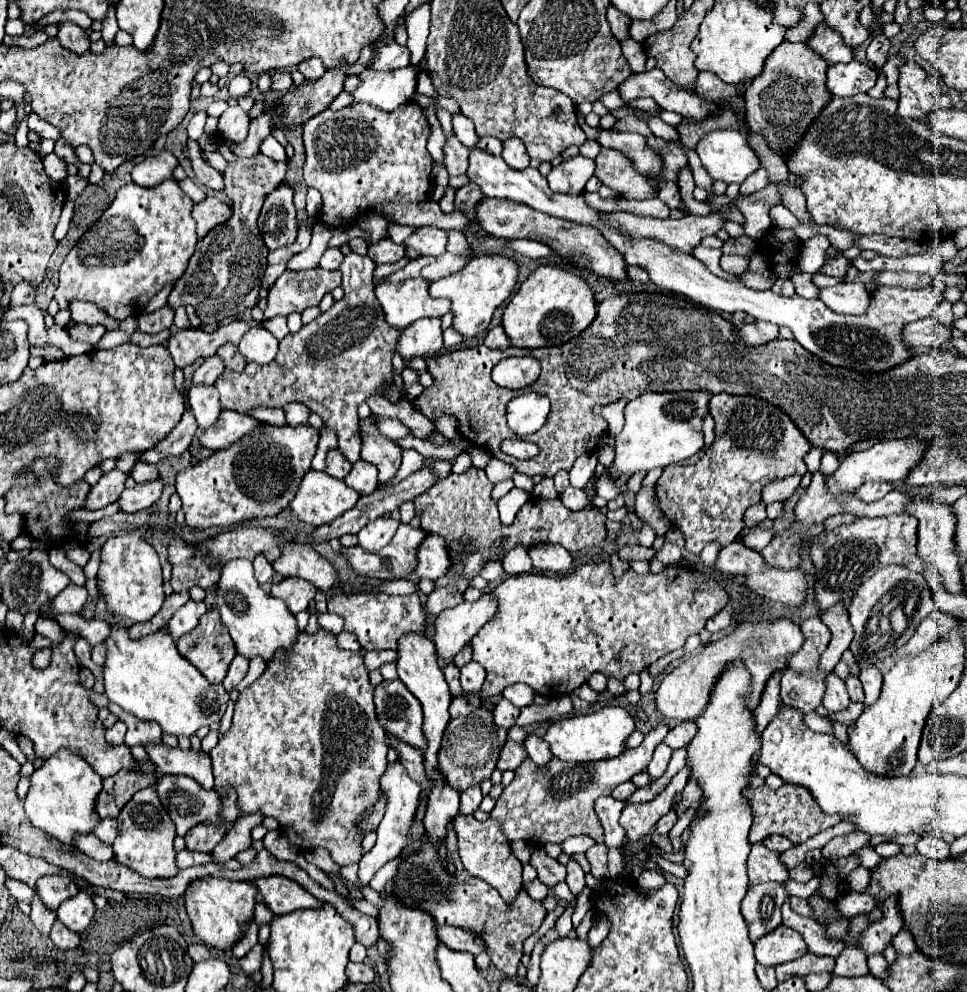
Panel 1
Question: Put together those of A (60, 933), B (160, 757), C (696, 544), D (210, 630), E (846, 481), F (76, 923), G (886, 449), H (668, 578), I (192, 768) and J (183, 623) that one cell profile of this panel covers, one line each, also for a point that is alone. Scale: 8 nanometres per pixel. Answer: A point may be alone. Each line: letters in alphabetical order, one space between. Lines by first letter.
A
B I
C
D
E G
F
H
J

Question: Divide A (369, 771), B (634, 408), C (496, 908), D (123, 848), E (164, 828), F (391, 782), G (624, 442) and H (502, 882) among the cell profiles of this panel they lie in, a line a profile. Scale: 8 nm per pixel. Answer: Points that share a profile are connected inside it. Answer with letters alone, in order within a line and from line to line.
A
B G
C
D E
F
H

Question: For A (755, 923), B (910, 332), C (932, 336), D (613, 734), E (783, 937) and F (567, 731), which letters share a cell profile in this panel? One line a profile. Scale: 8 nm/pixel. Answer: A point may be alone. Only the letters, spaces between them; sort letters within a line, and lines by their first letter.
A
B C
D F
E

